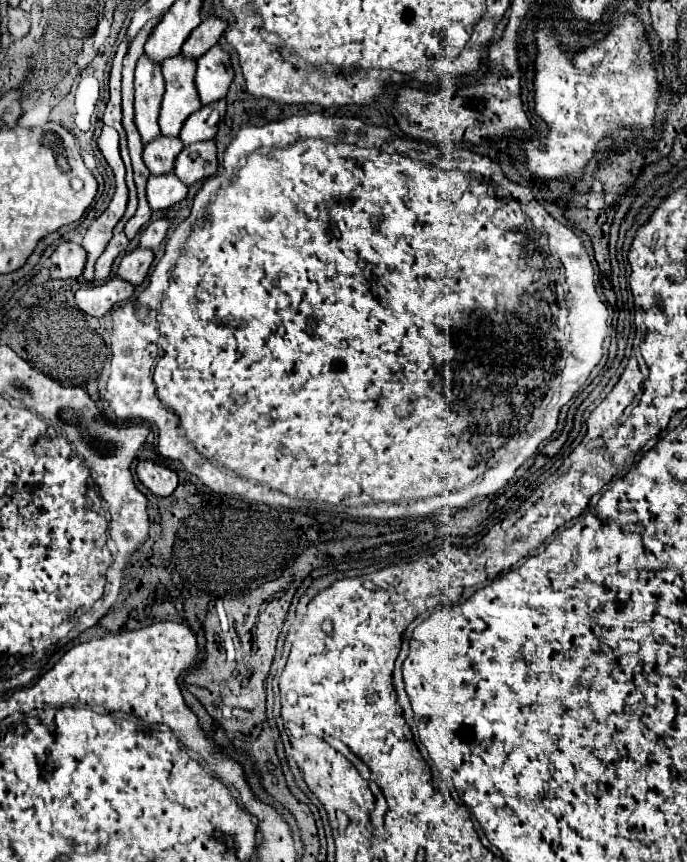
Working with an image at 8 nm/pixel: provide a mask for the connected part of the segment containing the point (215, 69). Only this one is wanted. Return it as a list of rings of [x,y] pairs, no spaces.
[[[215,45],[197,59],[195,83],[203,105],[223,99],[229,91],[231,81],[233,81],[233,67],[229,51],[223,51],[219,45]]]

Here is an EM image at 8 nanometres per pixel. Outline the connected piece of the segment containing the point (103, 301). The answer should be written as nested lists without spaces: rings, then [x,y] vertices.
[[[113,277],[103,285],[91,285],[91,287],[79,289],[75,293],[75,299],[81,311],[93,317],[103,317],[107,311],[111,311],[113,305],[131,299],[133,291],[135,291],[135,285],[131,285],[125,279]]]

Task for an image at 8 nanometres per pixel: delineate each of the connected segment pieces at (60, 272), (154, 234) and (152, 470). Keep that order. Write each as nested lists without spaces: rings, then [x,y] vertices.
[[[63,241],[51,255],[53,279],[77,279],[85,267],[85,249],[75,241]]]
[[[157,219],[153,221],[143,233],[141,233],[141,247],[149,247],[149,249],[157,249],[161,245],[161,241],[165,239],[169,221],[167,219]]]
[[[139,461],[137,477],[153,495],[159,495],[159,497],[171,495],[177,487],[177,473],[153,461]]]

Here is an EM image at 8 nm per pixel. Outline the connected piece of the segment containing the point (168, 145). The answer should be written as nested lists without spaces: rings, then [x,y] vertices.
[[[159,135],[157,139],[153,139],[153,143],[145,145],[143,161],[153,175],[165,175],[173,171],[173,163],[181,153],[181,149],[183,149],[183,143],[179,137],[169,139],[165,135]]]

